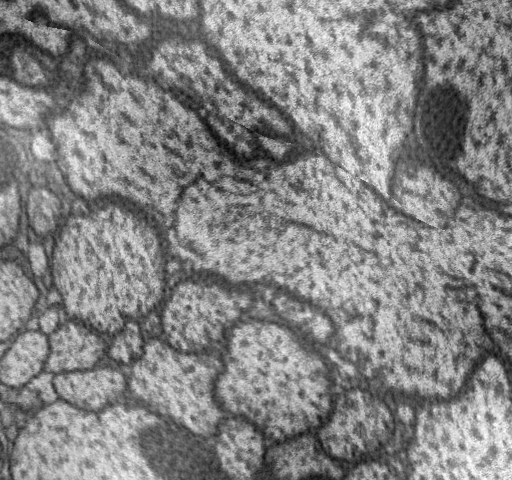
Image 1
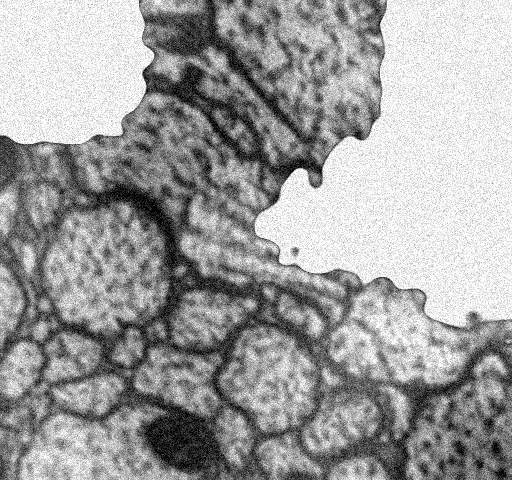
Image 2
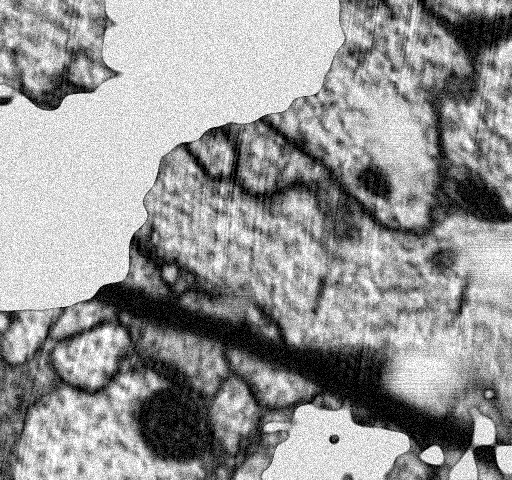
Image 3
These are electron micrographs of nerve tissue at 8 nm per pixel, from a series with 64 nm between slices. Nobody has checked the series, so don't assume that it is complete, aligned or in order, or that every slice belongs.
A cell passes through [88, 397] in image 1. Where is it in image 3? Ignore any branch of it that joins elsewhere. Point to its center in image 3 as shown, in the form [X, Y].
[92, 360]

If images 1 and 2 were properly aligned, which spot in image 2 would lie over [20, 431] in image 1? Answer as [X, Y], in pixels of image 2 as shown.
[21, 446]

